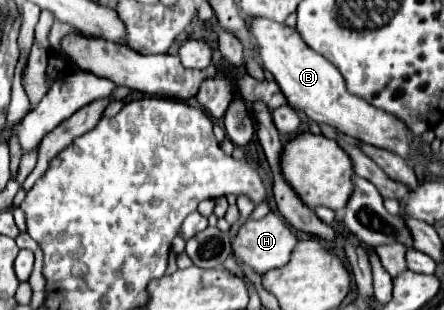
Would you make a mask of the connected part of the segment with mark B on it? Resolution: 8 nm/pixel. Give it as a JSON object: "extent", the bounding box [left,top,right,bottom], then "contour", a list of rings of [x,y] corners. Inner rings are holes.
{"extent":[248,18,420,158],"contour":[[[252,18],[248,20],[250,32],[254,36],[254,42],[258,46],[258,56],[262,66],[274,76],[280,90],[284,92],[288,104],[308,116],[308,120],[316,124],[328,124],[336,130],[354,136],[366,144],[386,148],[390,152],[396,152],[402,158],[410,158],[410,150],[414,150],[420,140],[412,138],[408,128],[396,120],[394,116],[366,104],[366,100],[350,94],[346,90],[344,78],[340,76],[338,68],[332,66],[324,56],[312,52],[302,36],[296,32],[296,28],[290,28],[286,24],[276,24],[274,20],[264,18]]]}

